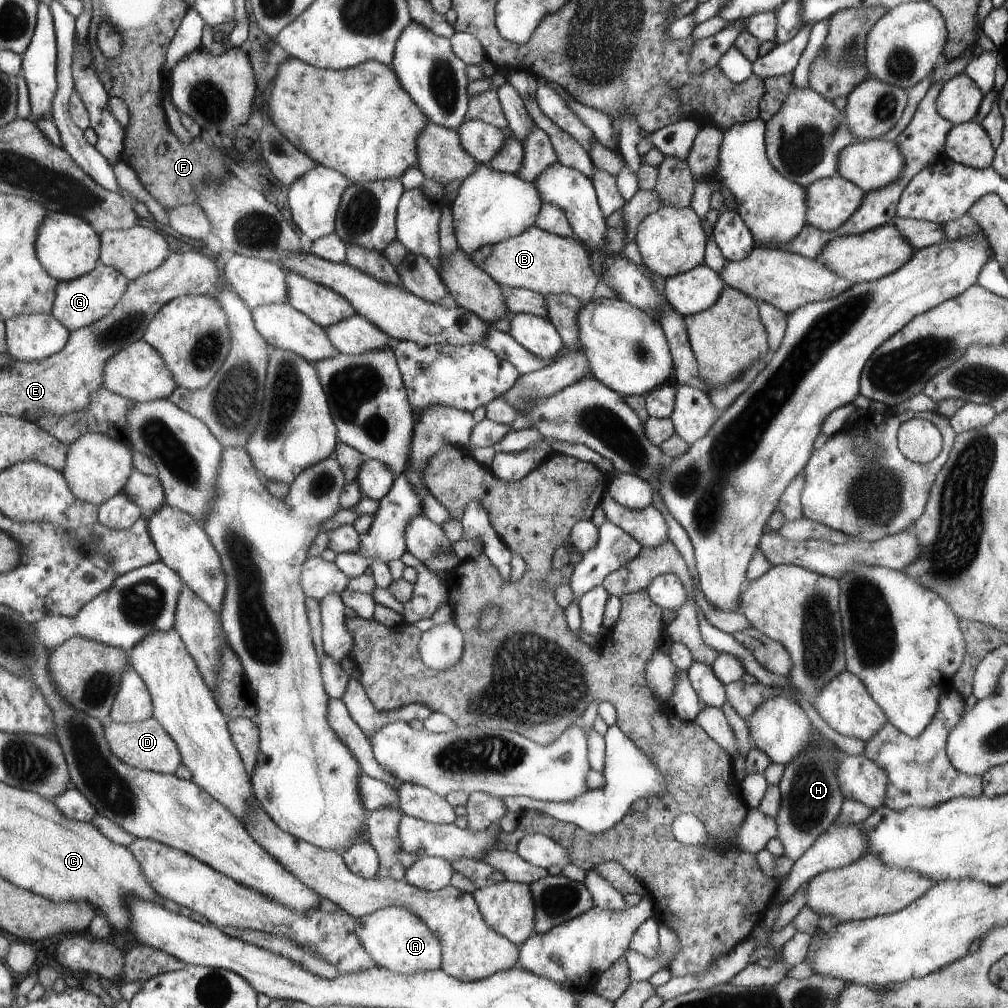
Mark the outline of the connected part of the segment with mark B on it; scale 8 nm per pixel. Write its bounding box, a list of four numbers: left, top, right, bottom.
[470,226,600,303]

